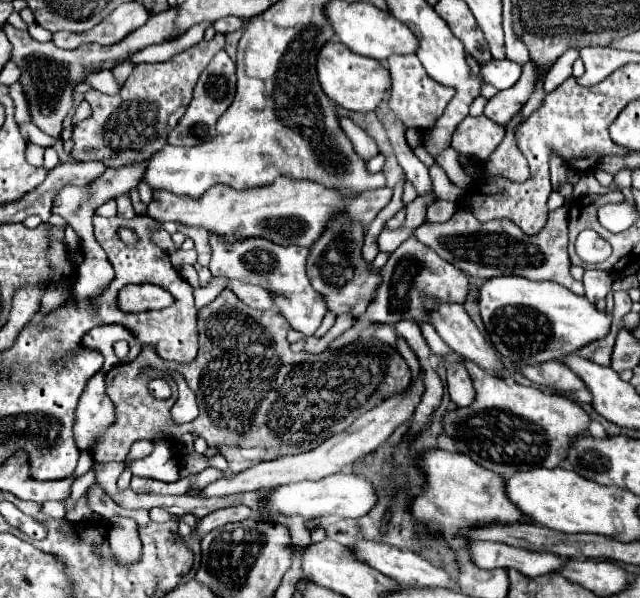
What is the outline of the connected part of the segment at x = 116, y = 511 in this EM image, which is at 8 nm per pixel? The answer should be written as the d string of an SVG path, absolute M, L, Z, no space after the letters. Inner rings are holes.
M91 485L89 491L87 491L87 497L89 497L89 507L99 513L103 519L111 519L115 515L125 515L125 511L121 507L117 507L113 503L113 499L103 491L99 489L97 485Z

